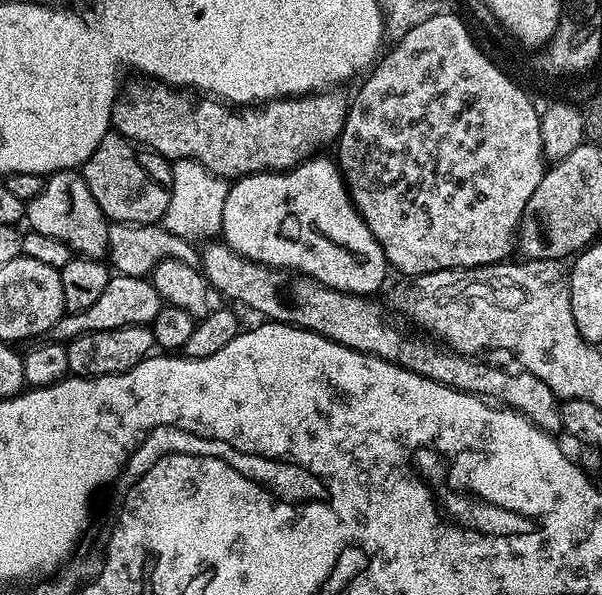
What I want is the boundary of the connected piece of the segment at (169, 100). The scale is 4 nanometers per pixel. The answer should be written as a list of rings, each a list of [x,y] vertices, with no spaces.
[[[169,84],[133,86],[126,94],[124,91],[113,105],[111,126],[122,138],[128,138],[130,143],[137,144],[137,141],[141,141],[142,147],[155,151],[166,160],[190,158],[220,178],[236,180],[246,178],[248,174],[292,170],[308,158],[320,155],[324,146],[332,147],[340,139],[345,118],[349,115],[350,99],[344,98],[341,92],[334,88],[308,96],[274,98],[256,108],[234,108],[212,96],[198,97],[196,93]]]

